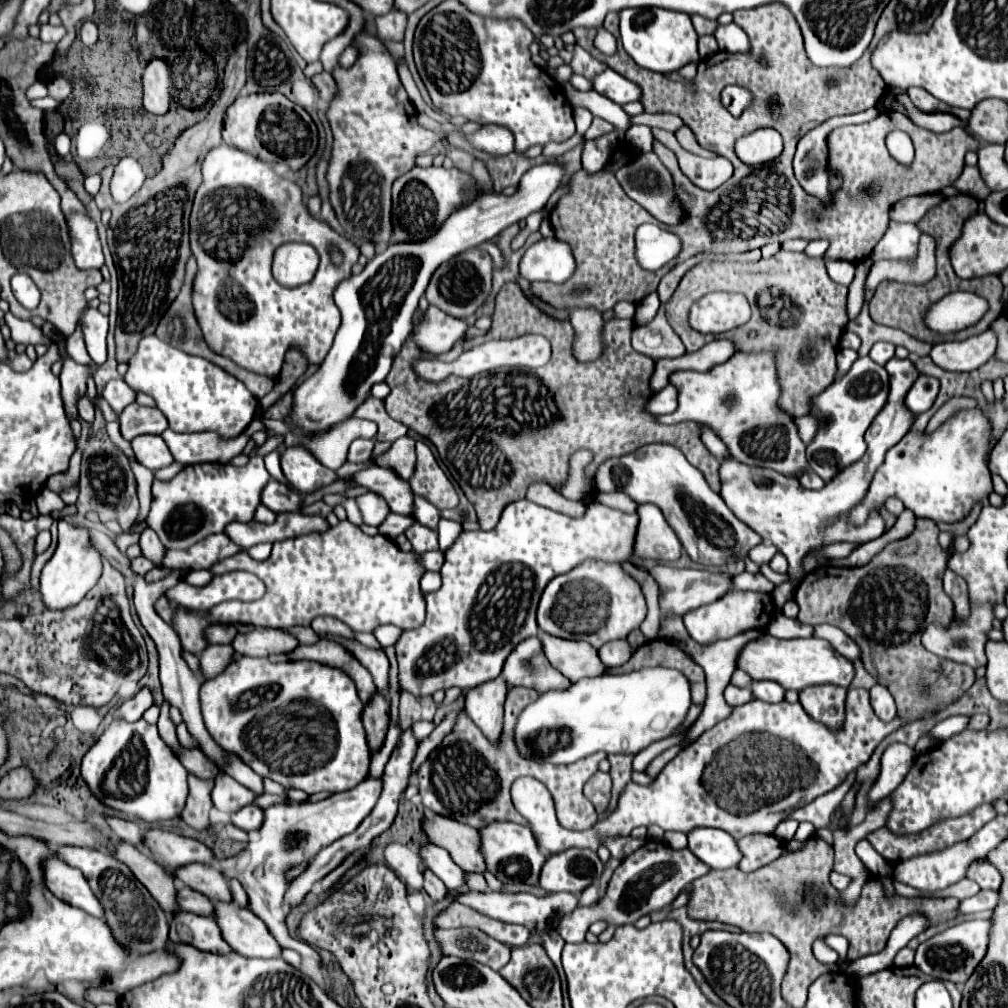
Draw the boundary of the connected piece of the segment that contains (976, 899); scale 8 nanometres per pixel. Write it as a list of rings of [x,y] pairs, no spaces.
[[[980,890],[980,894],[960,902],[960,914],[980,912],[980,910],[994,910],[998,898],[1000,898],[998,890]]]

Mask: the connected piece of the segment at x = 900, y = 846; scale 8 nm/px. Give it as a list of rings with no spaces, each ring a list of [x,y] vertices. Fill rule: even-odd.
[[[984,804],[980,808],[976,808],[972,814],[964,816],[964,818],[956,818],[956,820],[946,820],[942,824],[936,824],[920,834],[912,834],[912,836],[896,836],[892,834],[890,830],[886,828],[878,828],[874,830],[872,834],[868,834],[868,842],[872,844],[872,848],[886,860],[886,862],[900,862],[900,860],[908,860],[908,858],[916,858],[916,856],[922,856],[922,854],[930,854],[930,852],[936,852],[936,850],[944,850],[944,848],[950,848],[958,842],[966,842],[970,836],[974,836],[986,822],[990,822],[992,818],[996,818],[996,810],[992,804]]]

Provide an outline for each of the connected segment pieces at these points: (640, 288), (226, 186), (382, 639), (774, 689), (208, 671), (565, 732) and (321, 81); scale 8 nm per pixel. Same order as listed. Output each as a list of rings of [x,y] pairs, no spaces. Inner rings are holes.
[[[580,170],[570,180],[570,188],[570,194],[564,196],[552,210],[550,222],[556,238],[572,246],[576,274],[564,284],[534,282],[534,292],[560,308],[594,306],[606,312],[620,300],[638,304],[648,292],[656,290],[662,276],[650,276],[650,270],[644,270],[634,256],[634,232],[640,224],[644,224],[628,222],[628,218],[636,218],[636,202],[624,194],[614,174],[606,172],[588,176],[584,170]]]
[[[220,144],[212,148],[202,162],[202,176],[204,182],[196,192],[194,208],[190,214],[190,248],[198,262],[192,300],[194,300],[196,318],[200,322],[208,346],[214,352],[234,360],[238,366],[258,374],[266,374],[270,378],[278,378],[285,354],[291,347],[299,348],[308,358],[310,365],[322,362],[328,350],[332,348],[336,330],[340,328],[340,310],[332,298],[332,290],[336,290],[336,286],[344,278],[352,276],[352,266],[358,262],[360,256],[358,246],[354,244],[354,240],[340,236],[336,230],[332,230],[328,222],[308,212],[306,202],[302,198],[302,188],[296,182],[278,176],[268,162],[248,152],[232,148],[230,144]],[[286,242],[312,244],[320,254],[320,268],[310,284],[298,288],[286,288],[274,280],[272,256],[274,250]],[[330,246],[342,248],[344,262],[338,268],[330,262],[328,254]]]
[[[378,626],[376,630],[374,630],[374,636],[376,636],[376,640],[380,642],[380,646],[382,648],[388,648],[388,646],[394,646],[396,644],[396,640],[400,638],[400,628],[396,628],[396,626]]]
[[[752,682],[752,694],[764,702],[780,702],[784,700],[784,688],[776,682]]]
[[[231,644],[207,646],[206,650],[200,655],[202,678],[208,680],[208,678],[214,678],[214,676],[223,672],[226,664],[230,662],[232,652],[234,650],[232,650]]]
[[[644,668],[618,676],[596,676],[574,682],[568,690],[540,694],[516,722],[514,742],[520,756],[536,762],[572,764],[598,750],[638,754],[648,744],[670,736],[690,708],[690,684],[678,670]]]
[[[322,72],[322,74],[314,76],[314,78],[312,78],[312,82],[314,82],[314,86],[320,90],[320,98],[322,98],[324,102],[328,102],[328,104],[330,104],[330,102],[332,102],[332,98],[336,96],[336,90],[338,90],[334,76],[332,76],[330,72]]]

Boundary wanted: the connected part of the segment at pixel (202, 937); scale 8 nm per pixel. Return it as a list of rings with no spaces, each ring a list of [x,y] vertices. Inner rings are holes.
[[[180,912],[174,916],[170,926],[170,938],[180,944],[192,944],[200,950],[210,950],[216,954],[234,952],[230,944],[222,938],[220,928],[214,918],[194,916],[190,912]]]

